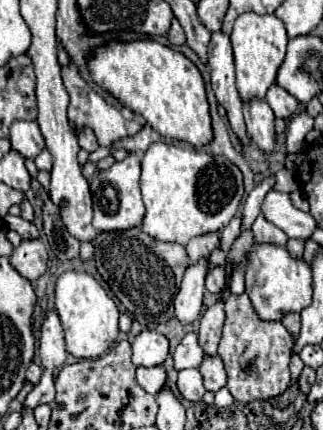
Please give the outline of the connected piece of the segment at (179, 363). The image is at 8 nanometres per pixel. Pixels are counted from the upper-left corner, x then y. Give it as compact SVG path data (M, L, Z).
M188 333L188 335L184 335L184 339L178 343L178 347L174 351L174 367L176 367L176 371L186 369L186 367L198 367L202 357L204 357L204 351L198 343L198 335Z

